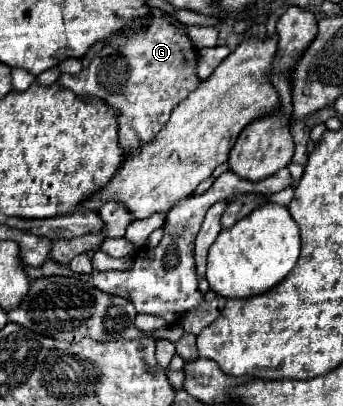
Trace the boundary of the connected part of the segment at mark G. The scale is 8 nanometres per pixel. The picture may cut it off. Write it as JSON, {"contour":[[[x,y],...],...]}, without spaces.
{"contour":[[[154,16],[146,20],[134,36],[120,34],[98,42],[82,60],[80,74],[62,74],[58,80],[78,96],[90,94],[114,108],[120,128],[120,146],[126,152],[148,144],[168,122],[174,106],[188,98],[200,84],[196,76],[198,56],[182,28],[182,24],[172,24],[170,16]]]}

